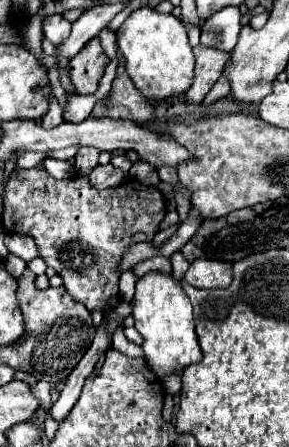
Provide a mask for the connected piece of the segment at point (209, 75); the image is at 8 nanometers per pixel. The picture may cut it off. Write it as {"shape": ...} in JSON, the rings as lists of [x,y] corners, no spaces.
{"shape":[[[203,44],[193,48],[195,58],[197,58],[197,66],[195,66],[195,82],[193,86],[187,90],[185,94],[185,102],[197,106],[203,102],[203,98],[207,96],[207,92],[213,88],[213,84],[219,80],[223,66],[229,58],[227,52],[215,50],[215,48],[207,48]]]}

